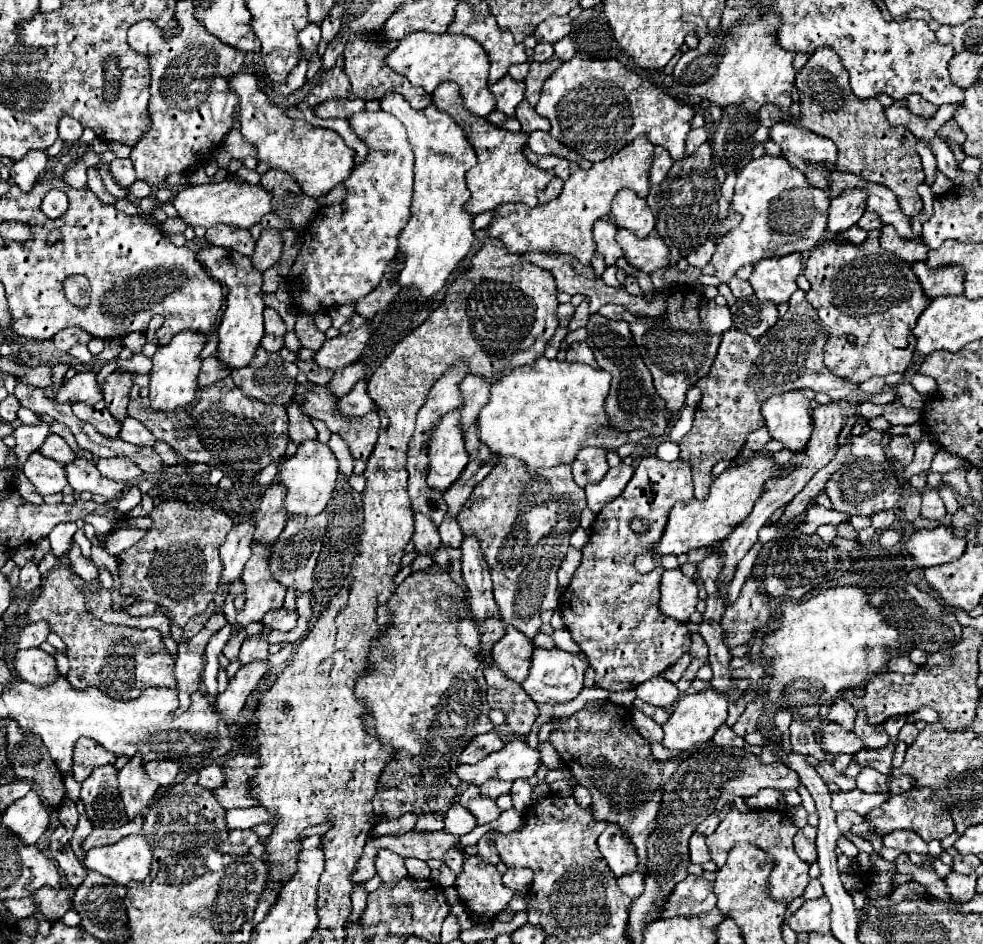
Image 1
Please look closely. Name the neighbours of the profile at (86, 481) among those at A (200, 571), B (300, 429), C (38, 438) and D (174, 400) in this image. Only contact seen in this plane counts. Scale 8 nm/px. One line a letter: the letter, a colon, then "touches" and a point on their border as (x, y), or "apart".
A: apart
B: apart
C: apart
D: apart

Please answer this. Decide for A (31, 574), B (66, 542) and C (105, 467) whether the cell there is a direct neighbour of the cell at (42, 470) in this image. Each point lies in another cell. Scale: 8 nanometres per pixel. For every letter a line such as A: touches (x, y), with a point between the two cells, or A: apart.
A: apart
B: apart
C: apart

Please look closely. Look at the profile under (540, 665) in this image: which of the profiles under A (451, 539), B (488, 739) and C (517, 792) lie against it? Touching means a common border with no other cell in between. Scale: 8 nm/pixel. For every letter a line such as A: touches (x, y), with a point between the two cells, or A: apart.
A: apart
B: apart
C: apart

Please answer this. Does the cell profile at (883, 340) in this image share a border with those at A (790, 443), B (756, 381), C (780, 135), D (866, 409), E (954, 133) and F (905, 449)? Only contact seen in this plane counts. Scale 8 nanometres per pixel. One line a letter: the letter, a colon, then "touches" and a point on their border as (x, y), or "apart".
A: apart
B: touches (825, 344)
C: apart
D: apart
E: apart
F: apart

